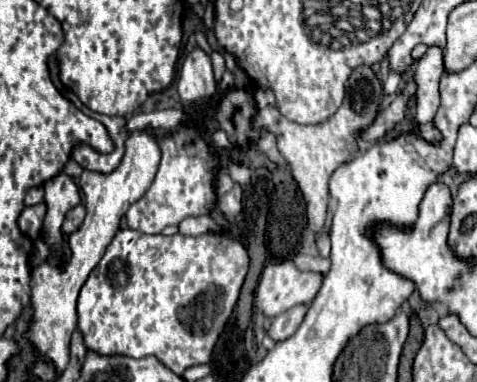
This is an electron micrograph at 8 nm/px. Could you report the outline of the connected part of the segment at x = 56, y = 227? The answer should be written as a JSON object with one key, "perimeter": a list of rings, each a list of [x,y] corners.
{"perimeter":[[[65,173],[55,175],[43,187],[45,187],[47,215],[43,219],[41,237],[51,245],[53,251],[59,251],[61,241],[63,241],[63,235],[61,235],[63,217],[71,207],[75,207],[81,201],[81,197],[79,197],[79,189],[73,183],[73,179]]]}

